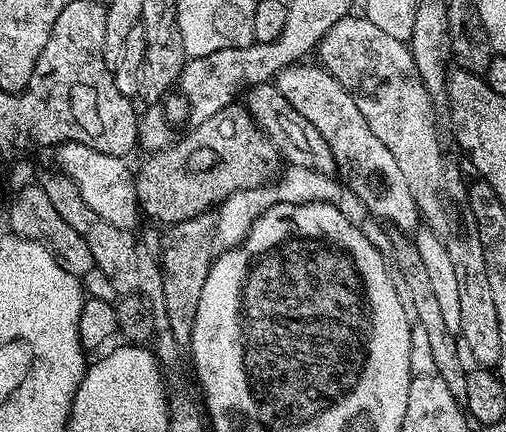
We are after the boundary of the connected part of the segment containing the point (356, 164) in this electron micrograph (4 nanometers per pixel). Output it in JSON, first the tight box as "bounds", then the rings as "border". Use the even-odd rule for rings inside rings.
{"bounds":[275,62,422,234],"border":[[[298,62],[284,68],[275,78],[279,94],[323,134],[323,142],[331,150],[337,163],[337,172],[345,175],[344,183],[361,199],[370,217],[376,218],[386,225],[394,224],[401,234],[416,233],[422,223],[421,212],[415,206],[415,198],[411,198],[411,190],[407,186],[407,178],[403,178],[403,170],[399,170],[399,162],[395,162],[391,150],[371,134],[371,126],[367,126],[367,118],[359,114],[359,106],[355,106],[353,96],[335,77],[316,63]]]}

